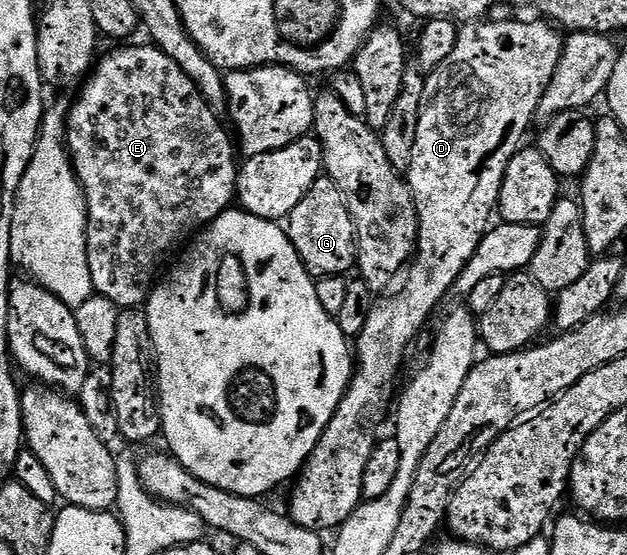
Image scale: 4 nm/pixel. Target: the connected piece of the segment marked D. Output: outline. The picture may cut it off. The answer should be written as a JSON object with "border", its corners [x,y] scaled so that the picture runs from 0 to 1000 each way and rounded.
{"border":[[[791,32],[742,41],[734,50],[730,76],[718,105],[711,105],[705,119],[687,124],[676,153],[678,184],[670,200],[660,292],[654,295],[648,312],[670,402],[663,459],[657,463],[648,485],[644,514],[640,515],[638,526],[628,528],[627,533],[614,532],[606,537],[614,541],[601,539],[595,546],[590,573],[584,573],[577,602],[565,613],[561,686],[549,706],[539,739],[526,753],[514,789],[506,796],[504,809],[470,867],[474,872],[466,886],[463,928],[470,944],[496,959],[522,962],[523,957],[528,960],[541,953],[581,901],[581,856],[593,813],[603,798],[601,787],[593,787],[587,769],[592,768],[593,757],[603,755],[619,733],[619,741],[627,733],[635,714],[632,690],[638,685],[638,668],[644,663],[644,647],[649,645],[657,618],[681,587],[689,560],[711,541],[726,505],[756,463],[772,420],[786,402],[788,384],[797,364],[807,299],[813,299],[813,292],[837,258],[836,243],[841,241],[842,229],[852,223],[860,186],[877,155],[879,141],[884,139],[898,97],[901,67],[893,67],[895,59],[866,34],[785,34]]]}

